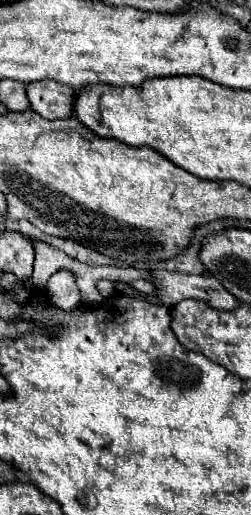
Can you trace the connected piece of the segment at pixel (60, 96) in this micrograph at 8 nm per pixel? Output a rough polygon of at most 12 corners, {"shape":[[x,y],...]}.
{"shape":[[56,81],[26,85],[30,109],[54,121],[72,115],[76,91]]}

